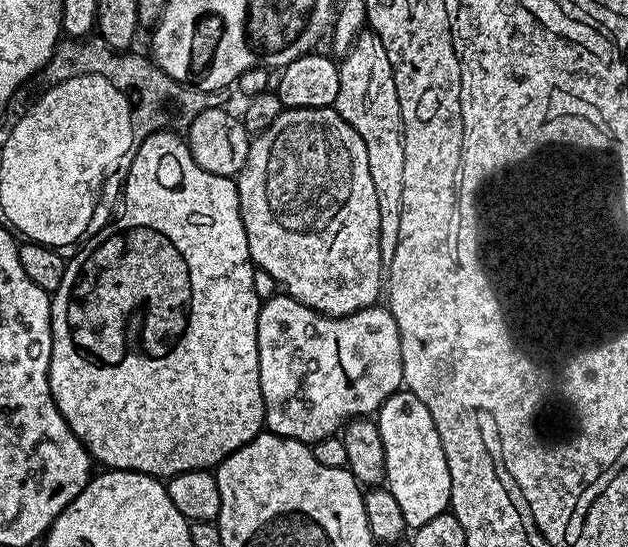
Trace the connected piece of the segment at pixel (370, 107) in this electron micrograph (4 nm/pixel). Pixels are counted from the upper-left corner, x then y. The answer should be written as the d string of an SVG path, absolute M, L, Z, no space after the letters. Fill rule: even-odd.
M363 31L345 50L346 58L341 58L338 74L340 75L340 91L336 95L333 108L337 109L339 115L344 119L344 123L348 123L348 127L352 127L352 131L356 131L356 135L360 135L360 139L364 139L364 151L368 151L368 171L372 174L372 187L376 190L376 207L380 207L380 251L382 252L383 262L389 263L392 255L396 251L396 239L400 239L400 215L404 207L404 126L402 105L397 98L396 82L393 78L392 65L388 61L388 51L384 51L384 43L380 39L380 35L373 31Z

